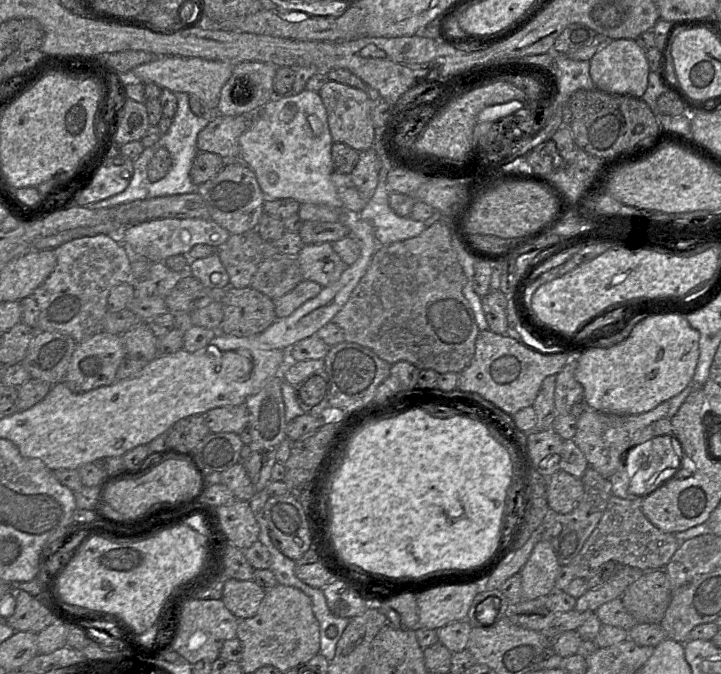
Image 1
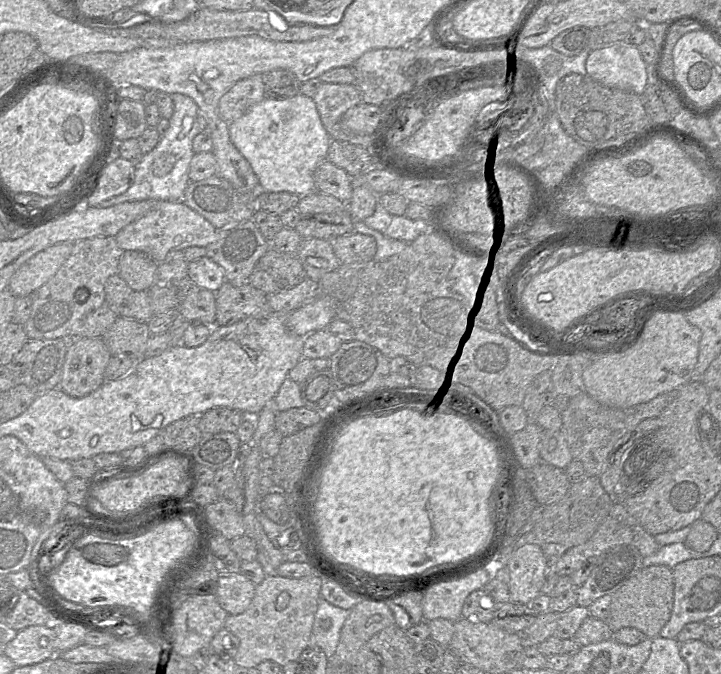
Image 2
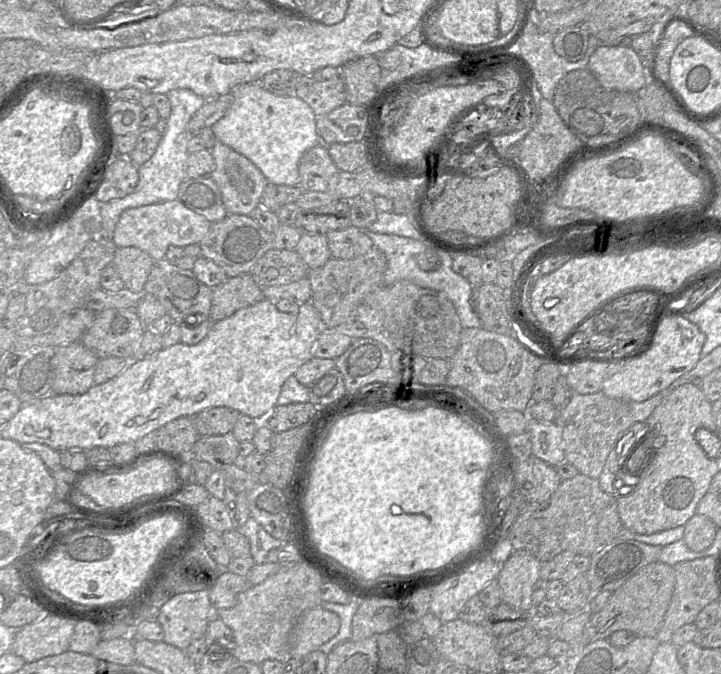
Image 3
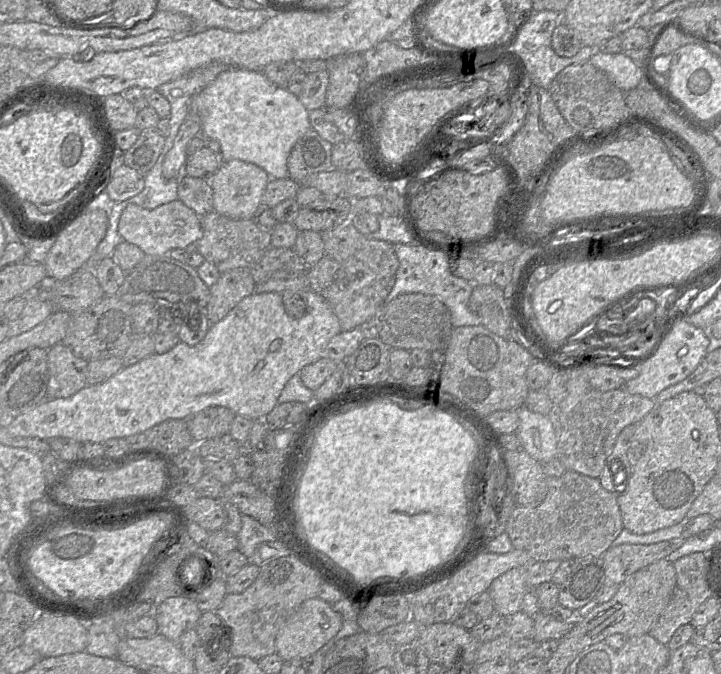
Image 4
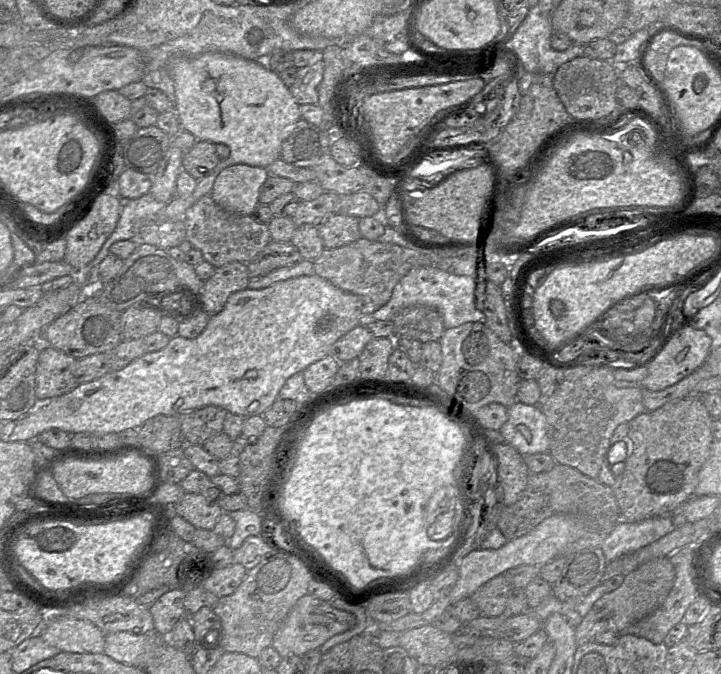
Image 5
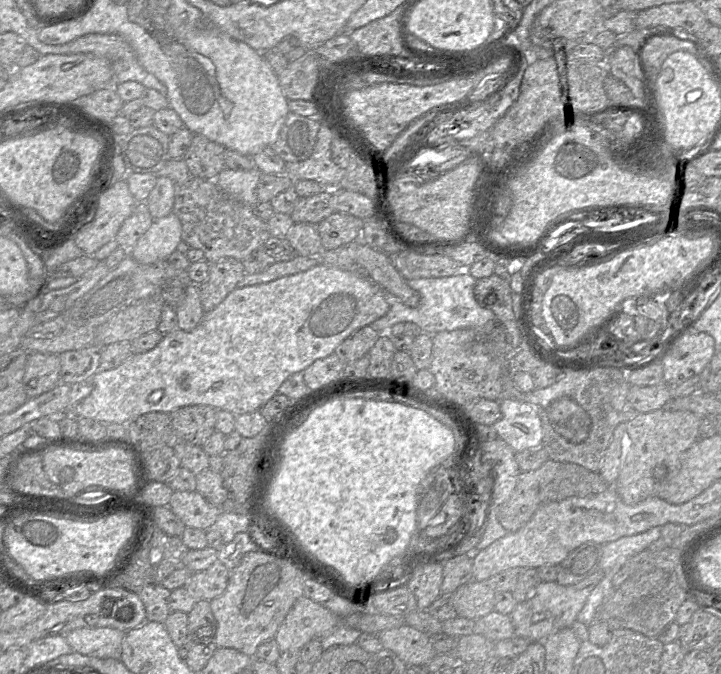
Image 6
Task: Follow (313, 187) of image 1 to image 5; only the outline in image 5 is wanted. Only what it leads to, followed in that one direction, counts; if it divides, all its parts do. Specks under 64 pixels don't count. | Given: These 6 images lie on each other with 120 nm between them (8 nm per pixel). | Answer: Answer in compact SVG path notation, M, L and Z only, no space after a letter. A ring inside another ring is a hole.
M220 52L204 53L195 57L174 58L169 63L169 75L175 86L175 112L181 129L187 130L200 140L223 143L230 148L230 155L221 159L212 172L197 180L190 196L174 196L163 209L156 214L155 222L185 221L185 212L198 199L209 195L220 172L233 164L244 163L267 168L281 157L281 147L292 127L301 119L300 105L279 78L278 73L269 69L265 61L253 61Z

